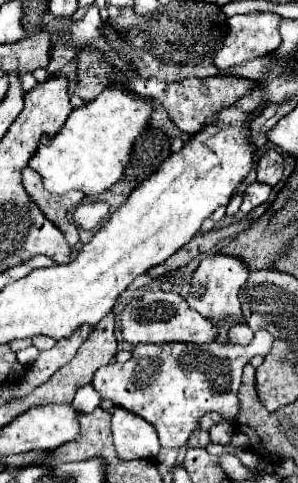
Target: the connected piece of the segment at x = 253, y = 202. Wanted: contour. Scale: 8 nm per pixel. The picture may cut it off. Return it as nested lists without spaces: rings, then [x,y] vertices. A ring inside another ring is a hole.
[[[252,182],[252,184],[248,184],[248,188],[246,188],[246,192],[244,192],[244,202],[242,202],[240,212],[248,214],[252,208],[264,204],[264,202],[268,200],[268,196],[270,196],[270,186],[266,186],[266,184],[262,184],[262,182]]]

